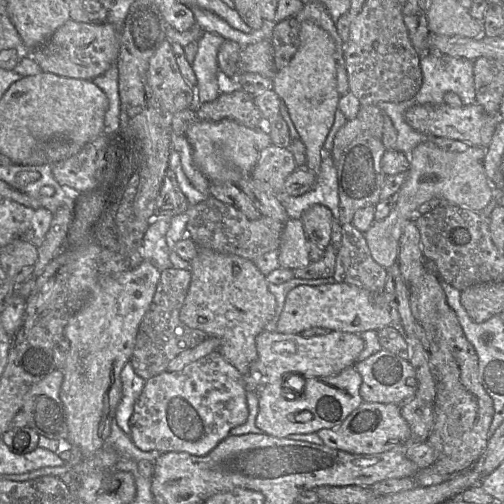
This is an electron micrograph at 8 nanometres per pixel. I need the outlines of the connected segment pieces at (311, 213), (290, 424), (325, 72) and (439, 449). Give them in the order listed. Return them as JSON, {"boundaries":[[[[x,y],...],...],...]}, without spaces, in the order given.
{"boundaries":[[[[316,204],[303,213],[300,221],[308,241],[325,250],[331,243],[331,227],[334,219],[330,209]]],[[[350,366],[335,376],[304,377],[301,393],[293,391],[290,396],[286,394],[289,385],[282,383],[282,380],[266,384],[258,389],[259,411],[256,426],[262,433],[278,438],[336,428],[363,403],[360,395],[361,383],[361,375],[355,366]]],[[[310,20],[301,23],[300,44],[289,64],[273,78],[273,90],[286,106],[306,148],[306,168],[316,175],[320,170],[322,149],[333,125],[340,95],[336,90],[335,42],[330,34]]],[[[425,269],[416,280],[410,281],[408,288],[416,334],[427,352],[437,382],[437,394],[433,402],[434,425],[426,441],[436,451],[437,459],[432,469],[439,474],[452,474],[473,466],[486,449],[494,416],[493,400],[479,380],[478,355],[466,338],[456,313],[448,305],[437,277]]]]}

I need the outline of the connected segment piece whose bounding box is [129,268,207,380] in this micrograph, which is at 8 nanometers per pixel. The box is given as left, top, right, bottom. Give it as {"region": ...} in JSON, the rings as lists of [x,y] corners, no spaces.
{"region":[[[169,268],[160,273],[153,300],[139,325],[129,360],[135,373],[144,380],[162,373],[176,356],[196,347],[207,338],[205,333],[187,327],[179,318],[190,282],[191,273],[187,270]]]}

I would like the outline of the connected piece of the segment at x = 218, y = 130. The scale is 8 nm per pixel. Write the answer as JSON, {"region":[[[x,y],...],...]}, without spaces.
{"region":[[[198,120],[186,131],[196,168],[211,183],[237,184],[240,178],[251,175],[260,152],[272,144],[266,127],[249,128],[234,120]]]}

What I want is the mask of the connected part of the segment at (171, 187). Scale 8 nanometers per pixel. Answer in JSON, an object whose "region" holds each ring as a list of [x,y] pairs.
{"region":[[[168,169],[156,198],[155,215],[174,217],[189,208],[190,205],[178,185],[175,173]]]}

